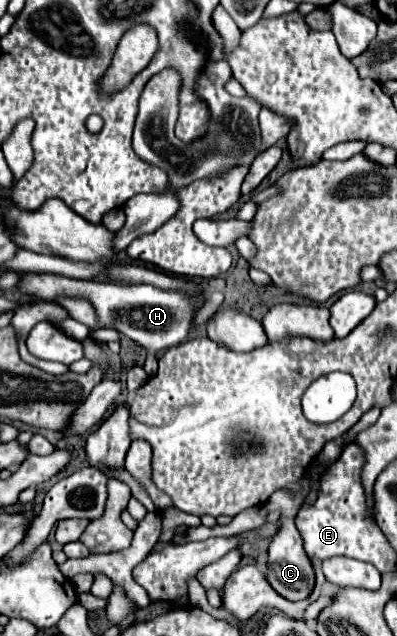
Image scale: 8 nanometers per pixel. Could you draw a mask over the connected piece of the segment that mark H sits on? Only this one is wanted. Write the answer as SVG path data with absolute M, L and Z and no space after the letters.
M21 274L19 288L25 296L39 300L55 300L59 294L63 296L83 296L87 298L99 316L99 328L115 328L133 342L147 348L145 372L149 376L155 374L155 354L159 350L181 344L191 330L191 318L197 310L197 302L181 292L157 290L153 286L123 286L115 282L91 282L91 280L75 280L59 274Z

